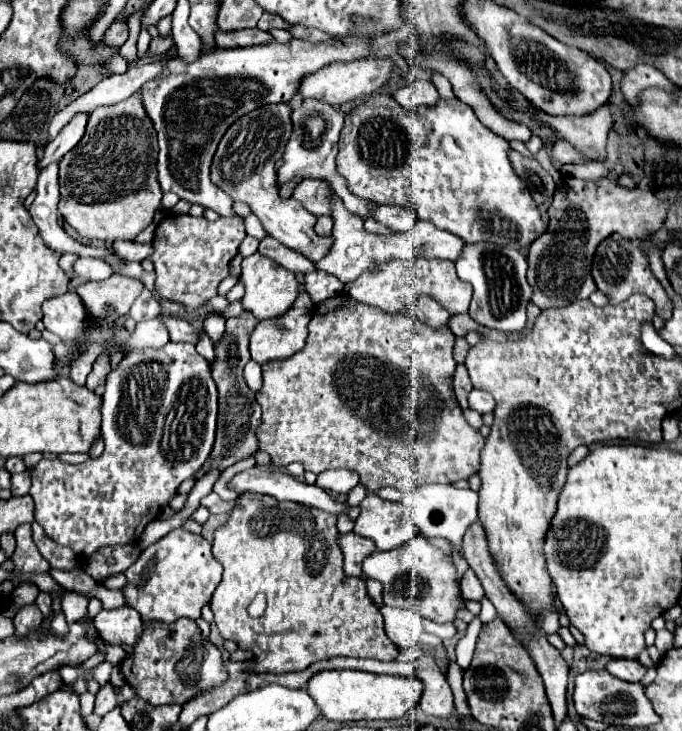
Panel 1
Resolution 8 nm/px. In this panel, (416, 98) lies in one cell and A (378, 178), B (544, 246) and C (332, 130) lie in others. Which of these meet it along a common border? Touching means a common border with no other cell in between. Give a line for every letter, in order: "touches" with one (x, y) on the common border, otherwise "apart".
A: touches (407, 107)
B: apart
C: apart

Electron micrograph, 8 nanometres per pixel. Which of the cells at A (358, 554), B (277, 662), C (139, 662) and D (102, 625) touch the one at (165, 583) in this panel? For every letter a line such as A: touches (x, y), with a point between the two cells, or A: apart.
A: apart
B: touches (222, 570)
C: touches (169, 622)
D: touches (136, 611)

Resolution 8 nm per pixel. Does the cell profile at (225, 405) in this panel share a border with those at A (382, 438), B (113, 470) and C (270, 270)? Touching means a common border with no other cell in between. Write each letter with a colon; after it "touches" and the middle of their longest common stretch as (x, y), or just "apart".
A: touches (260, 419)
B: touches (216, 418)
C: touches (253, 314)

